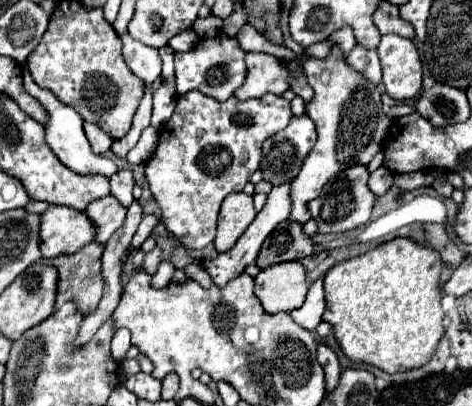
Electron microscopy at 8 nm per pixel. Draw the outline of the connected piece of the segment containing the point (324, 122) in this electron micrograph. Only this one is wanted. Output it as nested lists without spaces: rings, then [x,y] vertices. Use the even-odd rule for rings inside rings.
[[[334,49],[328,59],[306,57],[302,61],[302,69],[308,77],[308,85],[314,89],[314,99],[306,105],[306,115],[316,123],[318,141],[304,159],[298,177],[292,181],[290,219],[298,223],[306,223],[310,219],[308,203],[320,195],[324,183],[332,175],[358,163],[370,163],[370,159],[384,147],[384,139],[388,137],[388,127],[392,123],[382,113],[380,89],[352,71],[338,49]]]

